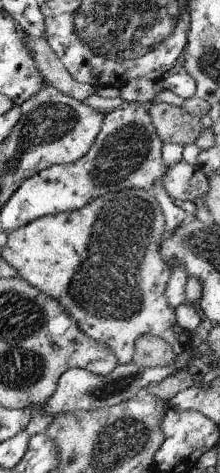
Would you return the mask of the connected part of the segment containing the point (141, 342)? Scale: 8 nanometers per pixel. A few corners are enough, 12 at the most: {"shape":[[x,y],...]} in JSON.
{"shape":[[138,339],[132,362],[166,367],[178,356],[164,339]]}

